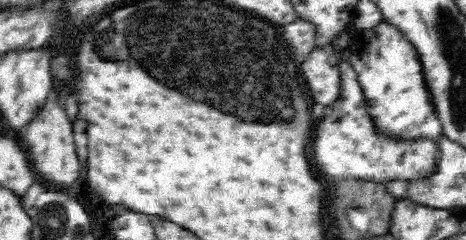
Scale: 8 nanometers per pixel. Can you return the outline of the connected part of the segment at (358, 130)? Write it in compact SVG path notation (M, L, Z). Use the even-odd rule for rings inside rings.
M342 79L340 97L329 107L332 112L318 123L313 145L314 161L327 177L375 183L420 182L437 173L441 159L440 142L428 136L402 138L384 134L370 116L369 103L358 80Z

